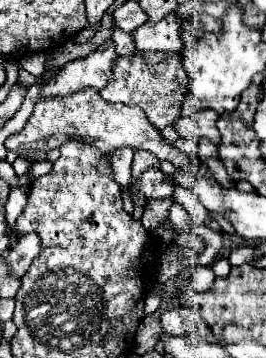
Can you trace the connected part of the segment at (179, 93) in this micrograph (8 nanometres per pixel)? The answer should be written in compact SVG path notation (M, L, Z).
M136 52L134 56L120 56L112 72L112 80L106 84L106 88L100 90L104 100L142 108L158 130L170 126L180 116L182 102L188 92L188 76L186 70L180 68L180 54Z

